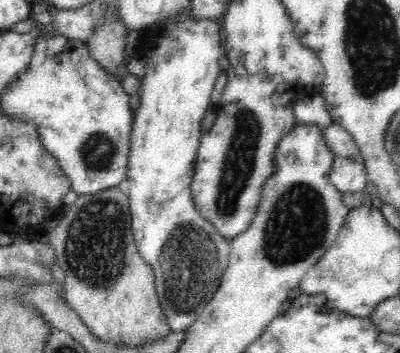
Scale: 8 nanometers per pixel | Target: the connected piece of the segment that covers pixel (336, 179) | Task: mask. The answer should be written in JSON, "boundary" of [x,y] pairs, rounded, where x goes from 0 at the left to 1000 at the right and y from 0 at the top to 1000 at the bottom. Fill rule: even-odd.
{"boundary":[[[845,445],[835,450],[823,507],[840,538],[855,550],[910,541],[920,513],[913,467],[885,456],[885,450],[850,450]]]}

